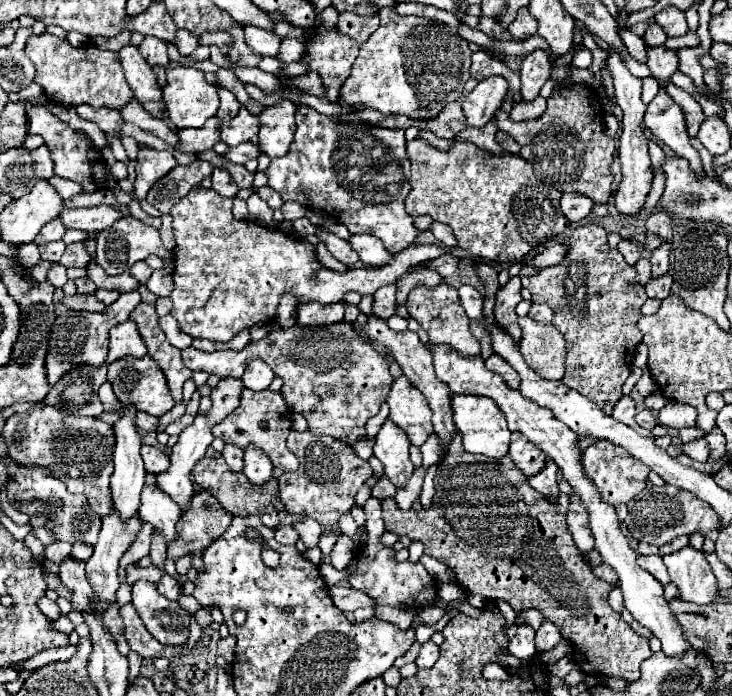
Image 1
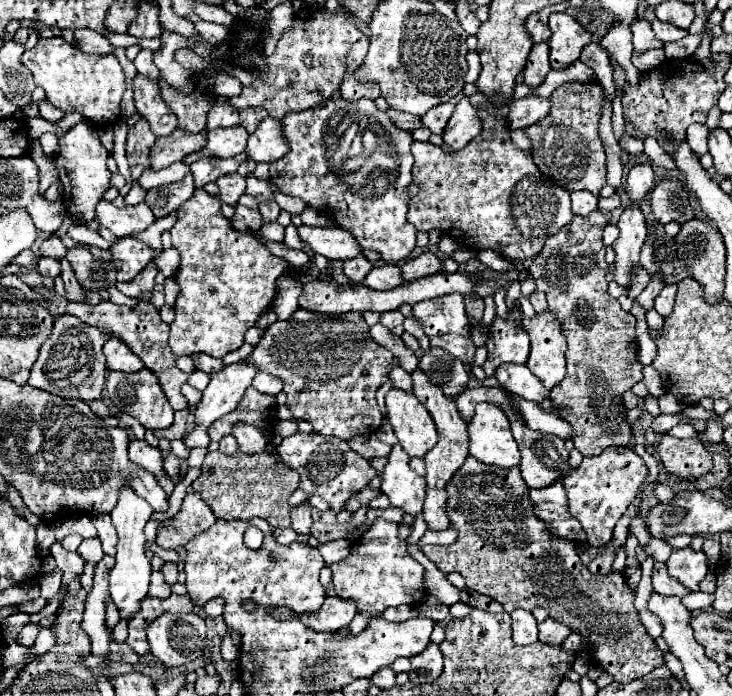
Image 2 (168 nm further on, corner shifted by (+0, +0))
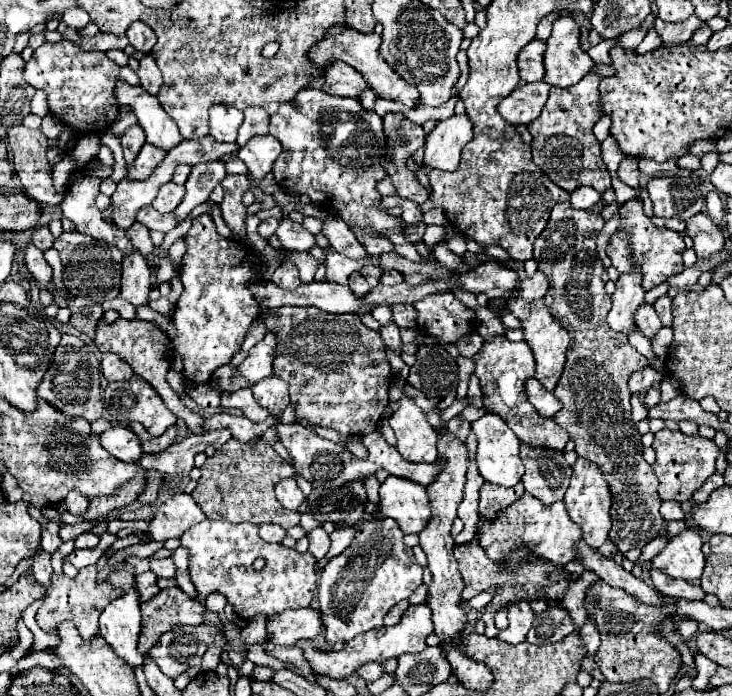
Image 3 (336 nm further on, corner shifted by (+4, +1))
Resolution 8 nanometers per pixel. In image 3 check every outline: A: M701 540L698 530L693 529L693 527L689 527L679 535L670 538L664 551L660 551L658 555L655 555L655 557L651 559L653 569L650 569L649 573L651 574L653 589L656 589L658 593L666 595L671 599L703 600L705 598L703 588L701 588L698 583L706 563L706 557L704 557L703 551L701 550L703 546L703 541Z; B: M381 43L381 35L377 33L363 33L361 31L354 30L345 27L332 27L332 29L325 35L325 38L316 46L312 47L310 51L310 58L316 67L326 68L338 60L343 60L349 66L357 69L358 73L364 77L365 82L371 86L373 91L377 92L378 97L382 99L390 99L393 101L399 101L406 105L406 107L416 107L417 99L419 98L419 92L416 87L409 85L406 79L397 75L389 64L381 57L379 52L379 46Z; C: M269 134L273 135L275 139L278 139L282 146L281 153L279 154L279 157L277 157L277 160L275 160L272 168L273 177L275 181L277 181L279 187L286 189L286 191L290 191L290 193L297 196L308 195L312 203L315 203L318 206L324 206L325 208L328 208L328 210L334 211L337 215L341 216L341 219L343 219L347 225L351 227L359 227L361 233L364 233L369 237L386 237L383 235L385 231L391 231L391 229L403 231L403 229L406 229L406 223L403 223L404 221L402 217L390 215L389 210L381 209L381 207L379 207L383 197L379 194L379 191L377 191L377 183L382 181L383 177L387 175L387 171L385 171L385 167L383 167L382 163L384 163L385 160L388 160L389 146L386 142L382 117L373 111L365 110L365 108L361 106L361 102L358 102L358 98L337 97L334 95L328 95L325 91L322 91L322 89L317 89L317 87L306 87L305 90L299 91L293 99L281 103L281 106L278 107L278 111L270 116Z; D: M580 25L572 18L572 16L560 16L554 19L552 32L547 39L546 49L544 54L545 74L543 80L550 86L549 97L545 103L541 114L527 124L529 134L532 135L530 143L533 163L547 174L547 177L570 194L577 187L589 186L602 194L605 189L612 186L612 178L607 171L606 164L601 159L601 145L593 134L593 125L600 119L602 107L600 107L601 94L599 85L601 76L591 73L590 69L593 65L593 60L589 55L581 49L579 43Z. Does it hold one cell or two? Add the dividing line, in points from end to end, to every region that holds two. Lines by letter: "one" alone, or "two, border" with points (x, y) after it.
A: two, border (653, 568), (656, 567), (673, 578), (695, 580), (697, 582)
B: one
C: one
D: two, border (589, 72), (579, 81), (569, 86), (550, 86)

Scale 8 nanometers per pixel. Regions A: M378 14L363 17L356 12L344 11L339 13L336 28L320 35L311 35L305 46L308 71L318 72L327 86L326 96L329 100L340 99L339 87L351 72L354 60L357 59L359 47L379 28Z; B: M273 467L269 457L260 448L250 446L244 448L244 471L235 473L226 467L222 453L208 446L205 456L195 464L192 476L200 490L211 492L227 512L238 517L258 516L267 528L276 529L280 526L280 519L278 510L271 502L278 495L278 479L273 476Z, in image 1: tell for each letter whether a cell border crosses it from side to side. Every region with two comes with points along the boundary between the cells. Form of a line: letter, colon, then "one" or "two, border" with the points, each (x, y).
A: two, border (335, 29), (349, 35), (358, 47)
B: two, border (241, 473), (255, 484), (263, 484), (273, 477)

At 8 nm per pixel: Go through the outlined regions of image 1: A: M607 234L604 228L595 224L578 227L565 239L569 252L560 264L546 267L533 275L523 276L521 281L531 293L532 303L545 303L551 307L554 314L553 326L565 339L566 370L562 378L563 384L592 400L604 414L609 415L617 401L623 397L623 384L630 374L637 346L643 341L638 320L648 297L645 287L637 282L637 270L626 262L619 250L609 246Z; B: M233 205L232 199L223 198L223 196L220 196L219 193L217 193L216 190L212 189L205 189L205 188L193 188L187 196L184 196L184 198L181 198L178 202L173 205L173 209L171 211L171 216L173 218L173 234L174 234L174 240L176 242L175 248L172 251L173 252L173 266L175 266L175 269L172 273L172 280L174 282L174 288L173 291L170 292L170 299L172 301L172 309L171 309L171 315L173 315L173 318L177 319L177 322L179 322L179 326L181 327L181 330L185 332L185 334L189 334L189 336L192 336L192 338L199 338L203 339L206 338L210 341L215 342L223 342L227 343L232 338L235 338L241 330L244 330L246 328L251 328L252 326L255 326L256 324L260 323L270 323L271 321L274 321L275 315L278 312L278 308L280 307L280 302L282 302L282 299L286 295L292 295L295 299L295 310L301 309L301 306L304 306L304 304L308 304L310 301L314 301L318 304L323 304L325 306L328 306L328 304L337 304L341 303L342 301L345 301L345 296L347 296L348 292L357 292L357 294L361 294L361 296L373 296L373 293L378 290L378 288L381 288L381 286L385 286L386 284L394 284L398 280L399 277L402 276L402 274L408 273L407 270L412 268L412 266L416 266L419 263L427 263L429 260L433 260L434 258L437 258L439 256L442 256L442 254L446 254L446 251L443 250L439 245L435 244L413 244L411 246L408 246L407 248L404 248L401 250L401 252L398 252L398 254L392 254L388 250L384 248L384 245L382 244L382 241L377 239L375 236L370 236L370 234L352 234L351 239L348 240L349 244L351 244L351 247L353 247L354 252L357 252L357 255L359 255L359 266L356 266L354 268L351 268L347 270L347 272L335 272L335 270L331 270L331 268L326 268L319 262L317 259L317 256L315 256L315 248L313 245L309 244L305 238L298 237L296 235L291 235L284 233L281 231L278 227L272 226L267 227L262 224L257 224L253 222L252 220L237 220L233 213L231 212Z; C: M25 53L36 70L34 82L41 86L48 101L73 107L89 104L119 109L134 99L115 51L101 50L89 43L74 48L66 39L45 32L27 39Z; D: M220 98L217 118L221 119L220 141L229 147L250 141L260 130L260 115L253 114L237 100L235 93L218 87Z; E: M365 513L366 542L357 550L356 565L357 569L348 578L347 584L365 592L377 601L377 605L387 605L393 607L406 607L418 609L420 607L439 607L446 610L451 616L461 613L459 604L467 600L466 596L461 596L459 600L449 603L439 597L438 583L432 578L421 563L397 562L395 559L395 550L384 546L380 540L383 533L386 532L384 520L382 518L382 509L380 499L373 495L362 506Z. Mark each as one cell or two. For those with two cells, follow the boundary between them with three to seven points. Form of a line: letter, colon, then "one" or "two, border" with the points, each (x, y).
A: one
B: two, border (393, 254), (385, 265), (360, 265)
C: one
D: two, border (242, 105), (235, 115), (222, 123)
E: one

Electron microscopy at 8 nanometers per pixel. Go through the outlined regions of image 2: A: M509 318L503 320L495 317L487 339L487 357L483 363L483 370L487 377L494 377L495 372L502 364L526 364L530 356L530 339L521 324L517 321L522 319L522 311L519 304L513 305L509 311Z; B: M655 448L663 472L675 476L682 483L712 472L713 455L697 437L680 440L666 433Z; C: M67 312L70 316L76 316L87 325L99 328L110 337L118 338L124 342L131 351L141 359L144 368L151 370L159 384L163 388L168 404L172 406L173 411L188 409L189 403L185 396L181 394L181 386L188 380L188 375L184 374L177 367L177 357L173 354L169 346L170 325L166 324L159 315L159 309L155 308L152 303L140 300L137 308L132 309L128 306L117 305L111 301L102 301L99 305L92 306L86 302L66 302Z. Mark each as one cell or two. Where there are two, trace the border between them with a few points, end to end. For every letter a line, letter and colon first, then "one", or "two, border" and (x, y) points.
A: one
B: one
C: one

